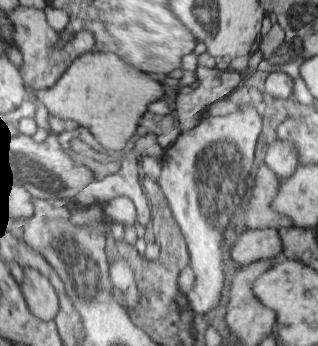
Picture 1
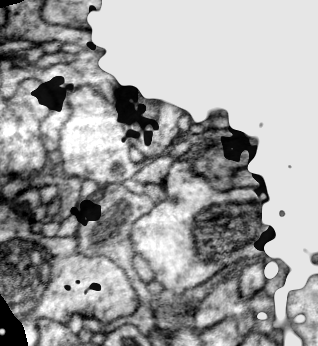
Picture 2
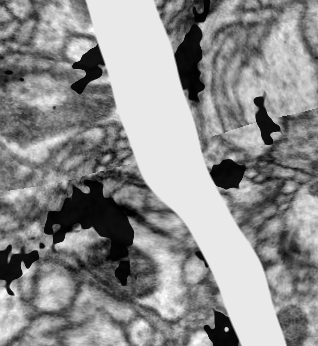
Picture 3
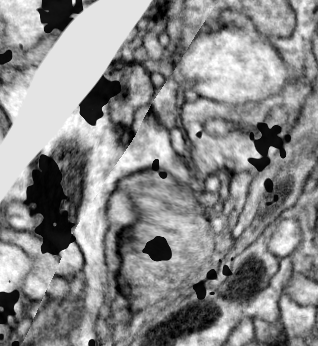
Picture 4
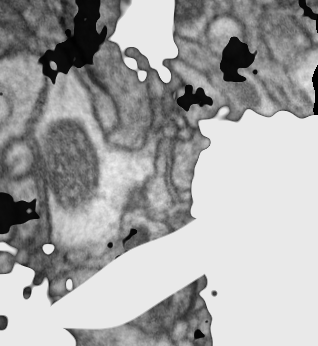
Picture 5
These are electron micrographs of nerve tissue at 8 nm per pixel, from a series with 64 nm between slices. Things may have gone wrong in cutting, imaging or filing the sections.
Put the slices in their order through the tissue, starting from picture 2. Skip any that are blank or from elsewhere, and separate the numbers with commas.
2, 5, 4, 1, 3

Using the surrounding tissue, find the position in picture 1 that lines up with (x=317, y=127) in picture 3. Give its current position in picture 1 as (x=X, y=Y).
(x=94, y=21)

